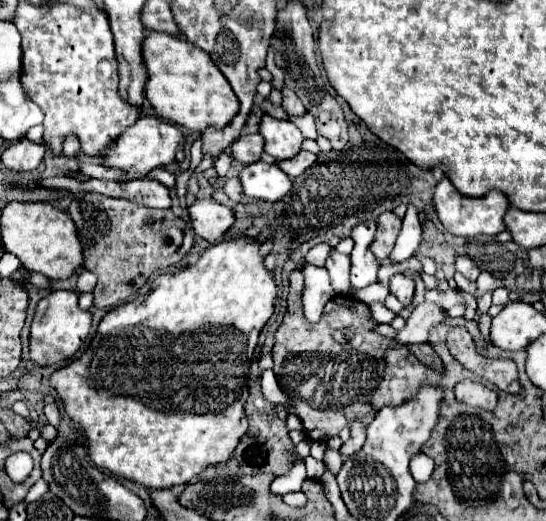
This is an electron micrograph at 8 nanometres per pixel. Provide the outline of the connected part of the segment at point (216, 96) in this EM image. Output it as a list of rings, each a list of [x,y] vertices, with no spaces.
[[[148,32],[142,42],[142,58],[148,72],[144,94],[160,118],[180,124],[192,132],[206,126],[226,126],[238,112],[238,98],[204,50],[164,32]]]

